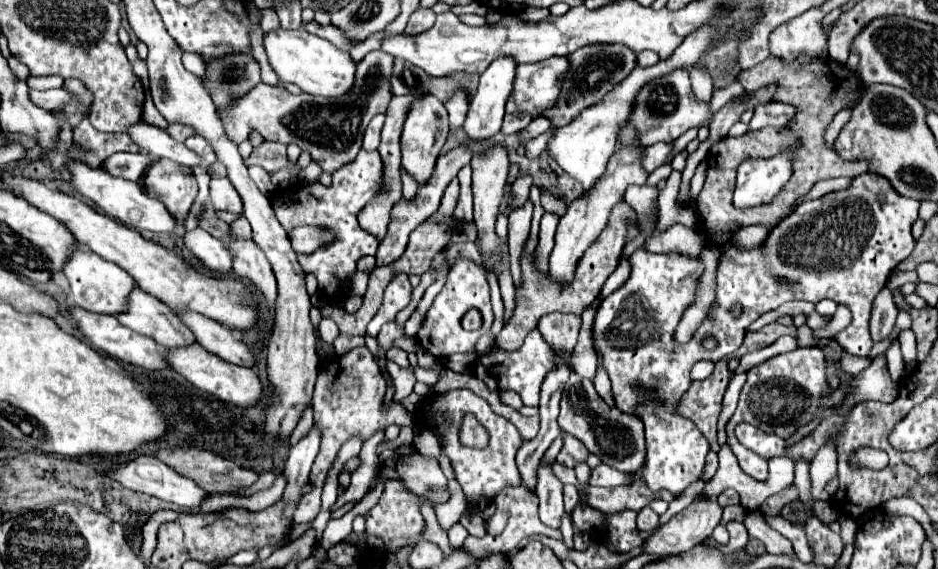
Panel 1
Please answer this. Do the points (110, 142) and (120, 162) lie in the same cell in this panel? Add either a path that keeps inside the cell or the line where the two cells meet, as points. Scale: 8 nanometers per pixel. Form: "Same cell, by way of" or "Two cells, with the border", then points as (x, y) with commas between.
Two cells, with the border (100, 167), (103, 161), (106, 161), (111, 155), (114, 155), (115, 153), (140, 152)

